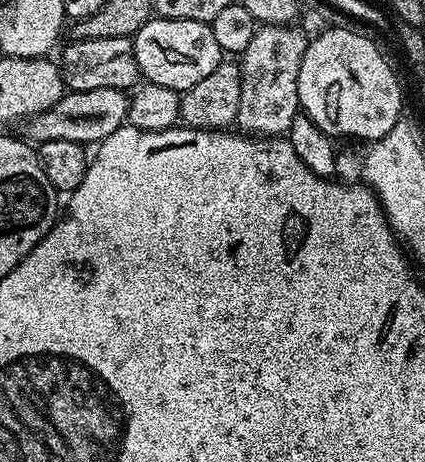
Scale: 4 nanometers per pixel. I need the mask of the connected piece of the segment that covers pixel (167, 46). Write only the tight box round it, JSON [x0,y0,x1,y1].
[131,20,223,92]

